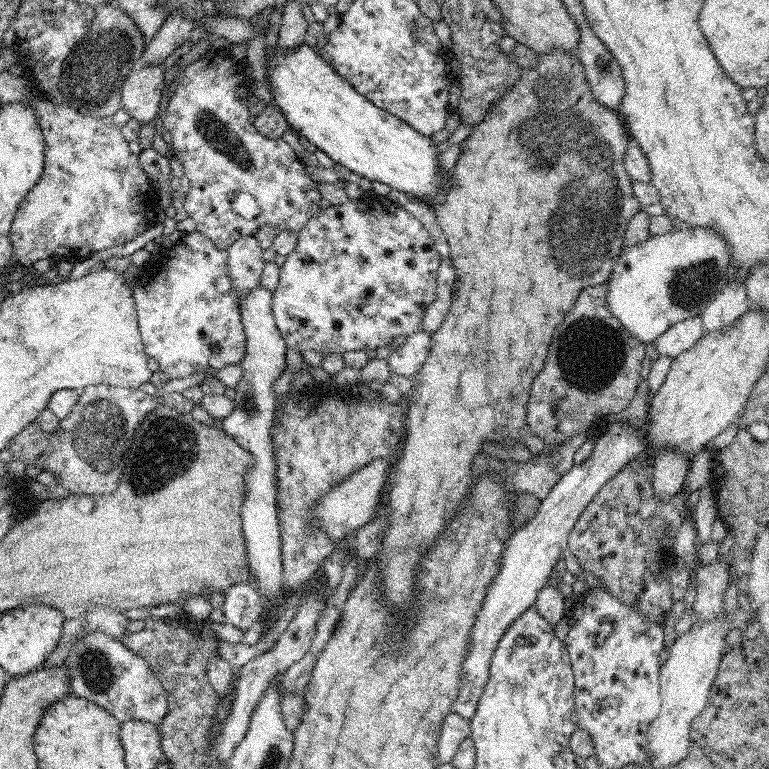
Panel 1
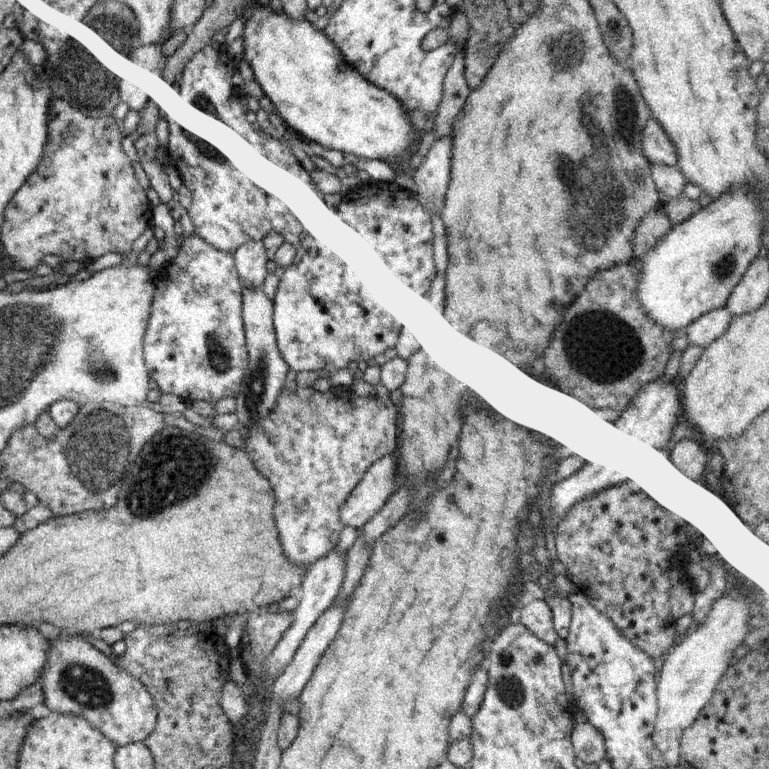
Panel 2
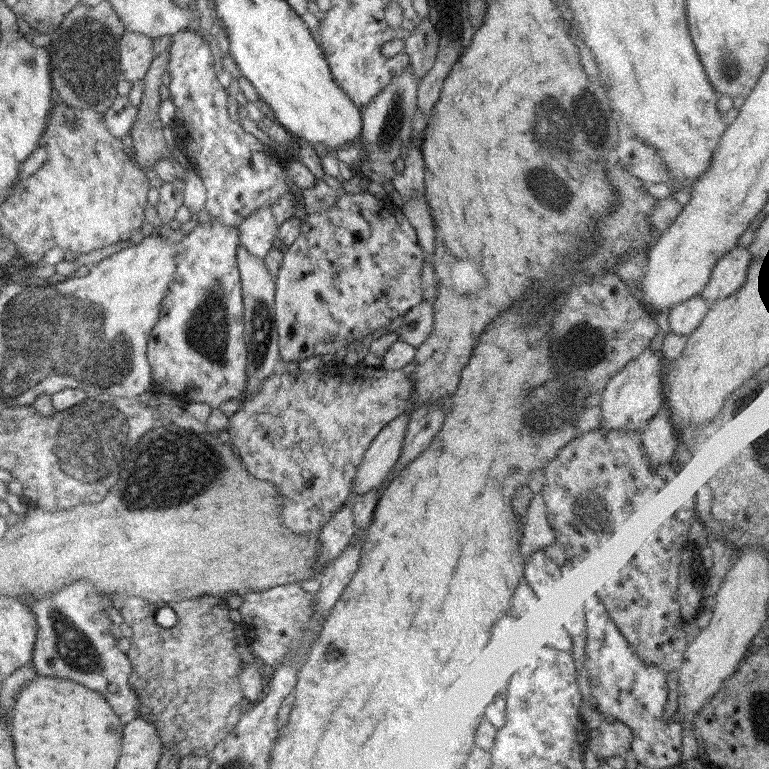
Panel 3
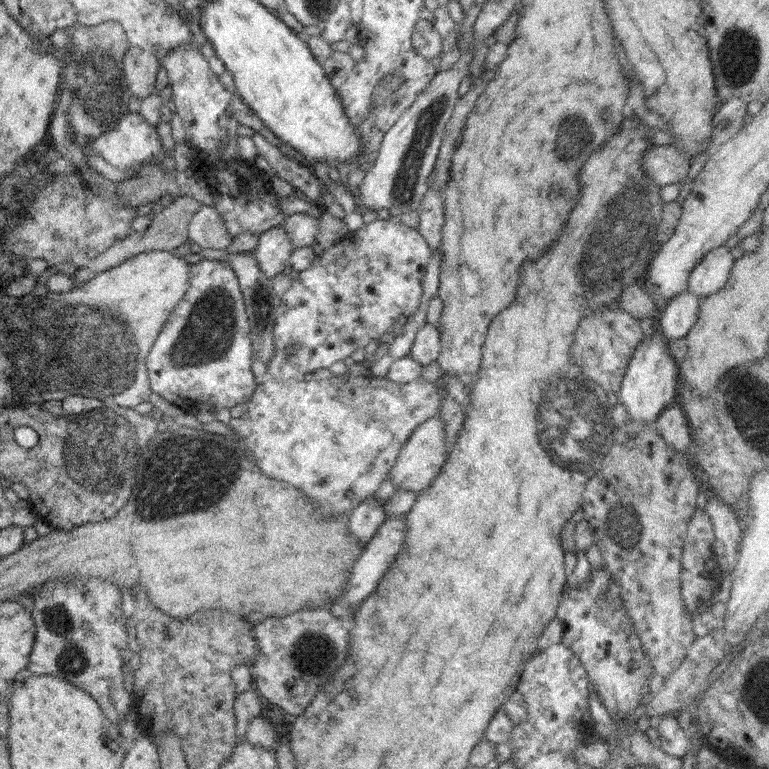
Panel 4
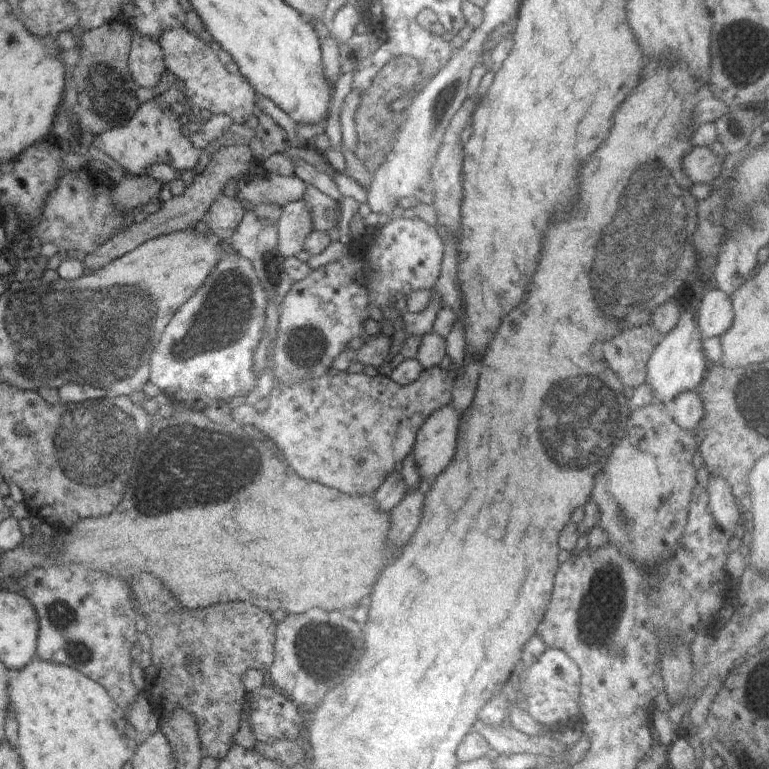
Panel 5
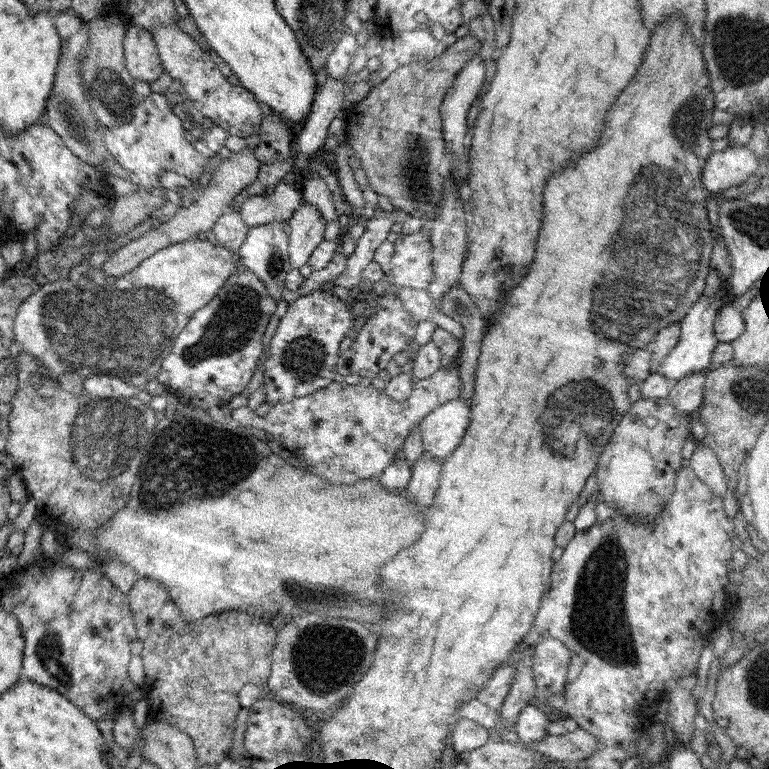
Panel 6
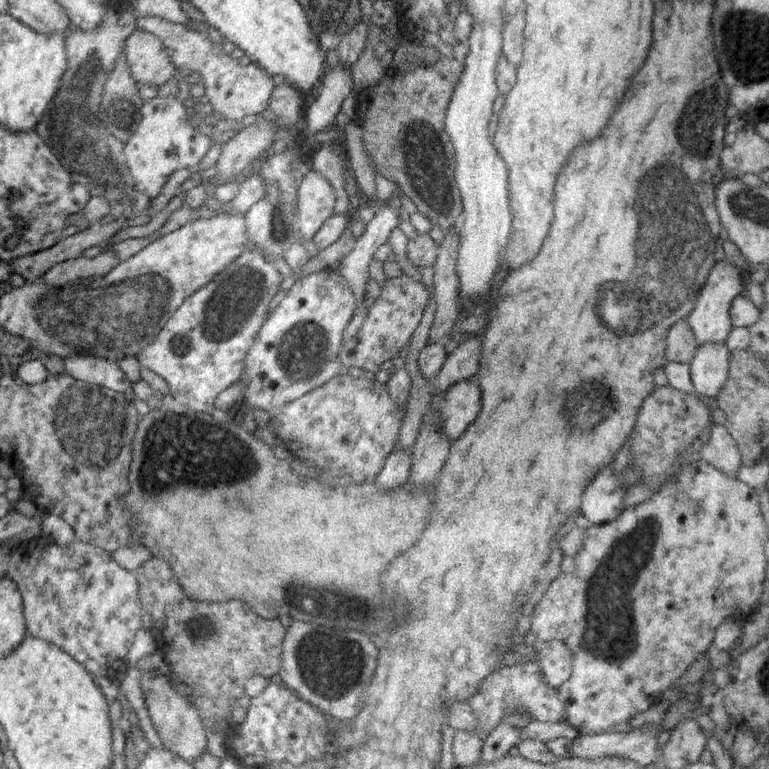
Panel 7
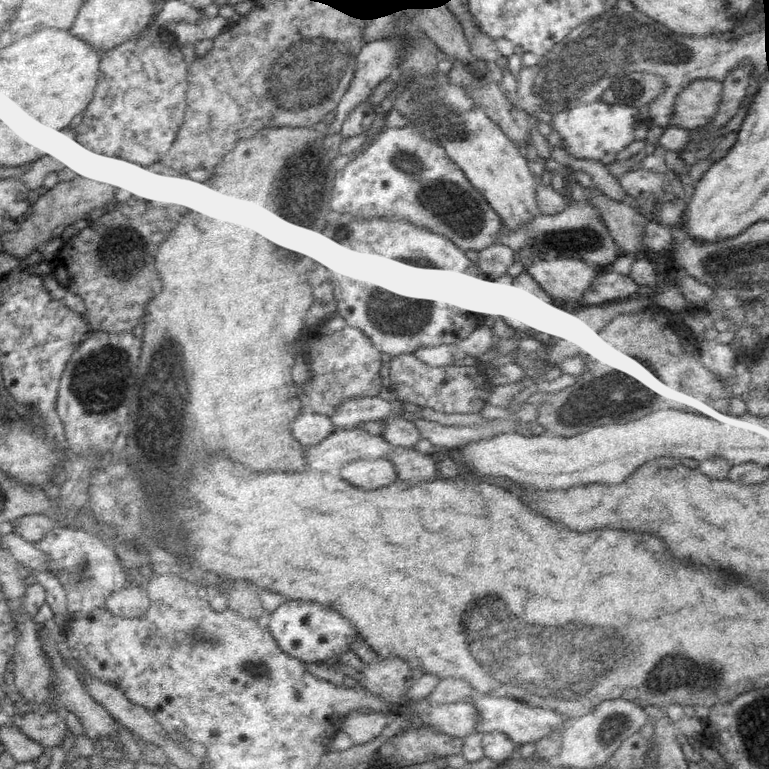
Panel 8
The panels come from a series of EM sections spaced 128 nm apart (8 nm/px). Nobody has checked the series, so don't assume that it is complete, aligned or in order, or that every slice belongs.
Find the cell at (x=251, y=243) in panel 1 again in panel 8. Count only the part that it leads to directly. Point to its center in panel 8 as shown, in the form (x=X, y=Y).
(x=565, y=280)

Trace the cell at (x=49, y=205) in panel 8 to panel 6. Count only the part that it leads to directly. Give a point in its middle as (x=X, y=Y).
(x=172, y=752)

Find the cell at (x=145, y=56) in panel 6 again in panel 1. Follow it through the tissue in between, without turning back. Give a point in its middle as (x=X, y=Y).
(x=142, y=91)

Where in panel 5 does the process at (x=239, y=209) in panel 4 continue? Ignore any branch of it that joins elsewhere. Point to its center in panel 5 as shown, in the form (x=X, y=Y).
(x=208, y=84)

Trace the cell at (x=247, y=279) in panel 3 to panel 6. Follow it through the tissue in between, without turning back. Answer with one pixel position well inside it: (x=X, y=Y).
(x=265, y=251)

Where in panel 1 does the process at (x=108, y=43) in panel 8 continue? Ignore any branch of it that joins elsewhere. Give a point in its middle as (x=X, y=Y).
(x=23, y=639)

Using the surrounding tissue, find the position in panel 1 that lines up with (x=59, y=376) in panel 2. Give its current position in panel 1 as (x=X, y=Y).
(x=60, y=362)

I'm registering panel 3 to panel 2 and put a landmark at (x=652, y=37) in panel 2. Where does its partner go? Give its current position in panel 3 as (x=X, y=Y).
(x=618, y=62)

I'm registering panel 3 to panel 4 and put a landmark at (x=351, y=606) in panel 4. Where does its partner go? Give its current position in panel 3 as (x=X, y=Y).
(x=341, y=586)

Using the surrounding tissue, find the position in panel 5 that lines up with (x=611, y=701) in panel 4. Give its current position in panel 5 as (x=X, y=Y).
(x=606, y=704)

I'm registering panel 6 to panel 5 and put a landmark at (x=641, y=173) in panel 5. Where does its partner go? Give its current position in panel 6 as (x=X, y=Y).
(x=640, y=181)

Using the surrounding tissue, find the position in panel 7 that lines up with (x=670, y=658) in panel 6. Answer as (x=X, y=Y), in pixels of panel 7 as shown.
(x=678, y=660)

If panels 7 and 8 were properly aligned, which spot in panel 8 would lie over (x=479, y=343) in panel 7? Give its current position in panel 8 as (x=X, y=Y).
(x=428, y=475)

